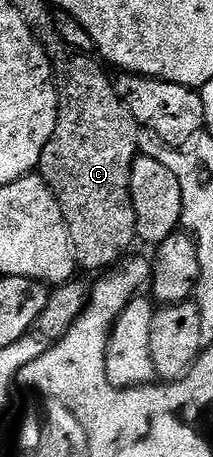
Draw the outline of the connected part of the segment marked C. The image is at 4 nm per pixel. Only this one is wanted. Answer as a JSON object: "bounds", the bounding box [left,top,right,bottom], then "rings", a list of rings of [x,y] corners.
{"bounds":[38,51,142,272],"rings":[[[63,51],[54,56],[54,83],[60,110],[56,114],[54,134],[44,147],[38,172],[52,188],[56,201],[60,204],[71,244],[74,246],[77,265],[83,271],[100,272],[115,265],[137,239],[136,214],[131,198],[131,168],[140,152],[138,134],[142,129],[118,98],[113,77],[104,73],[105,65],[99,59],[88,54]]]}

